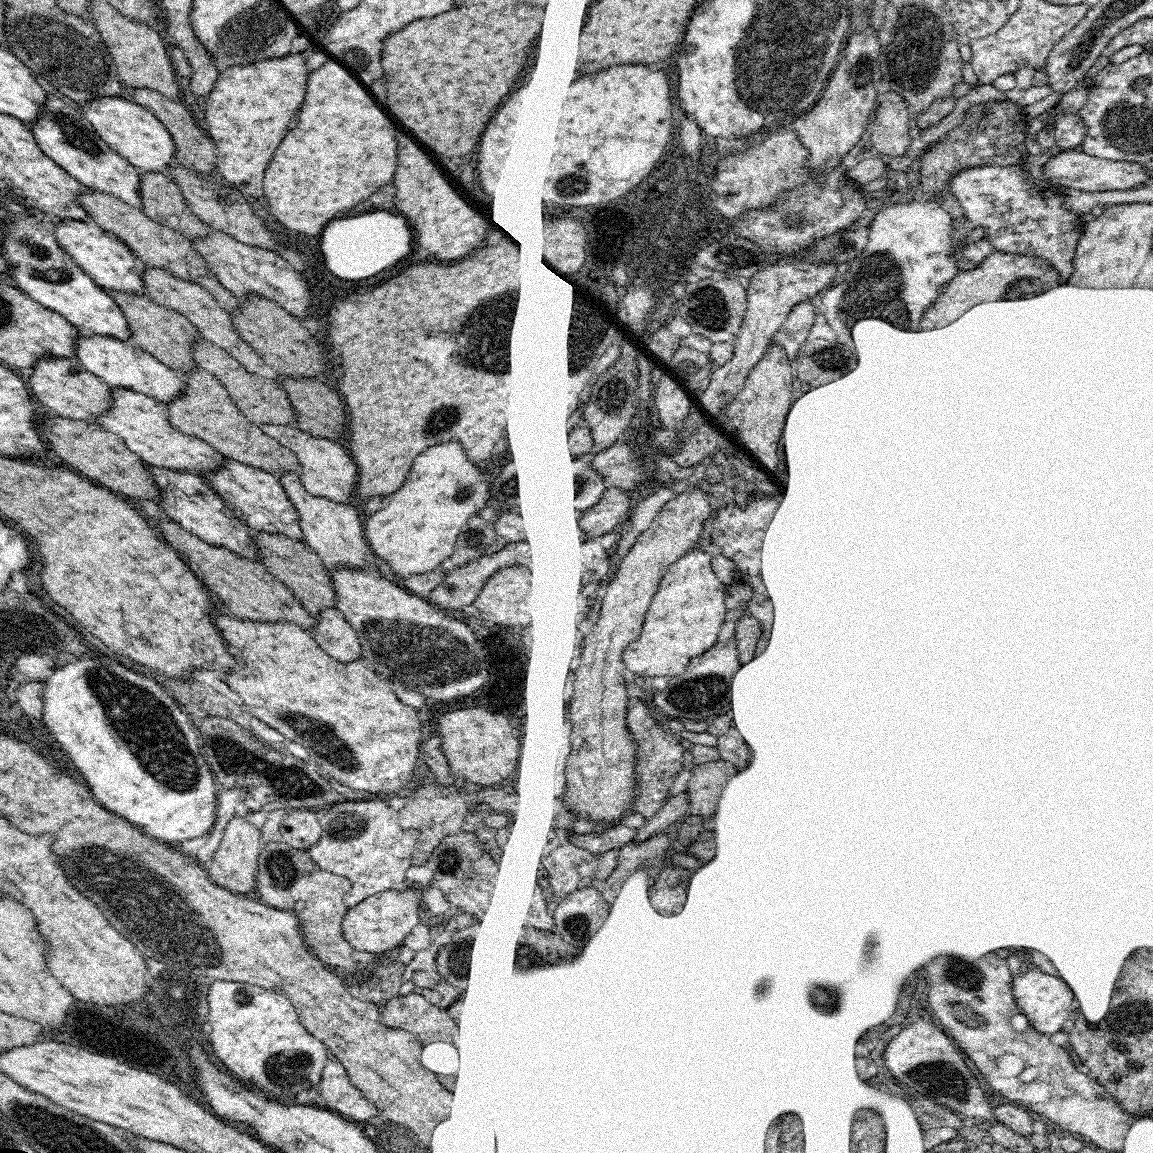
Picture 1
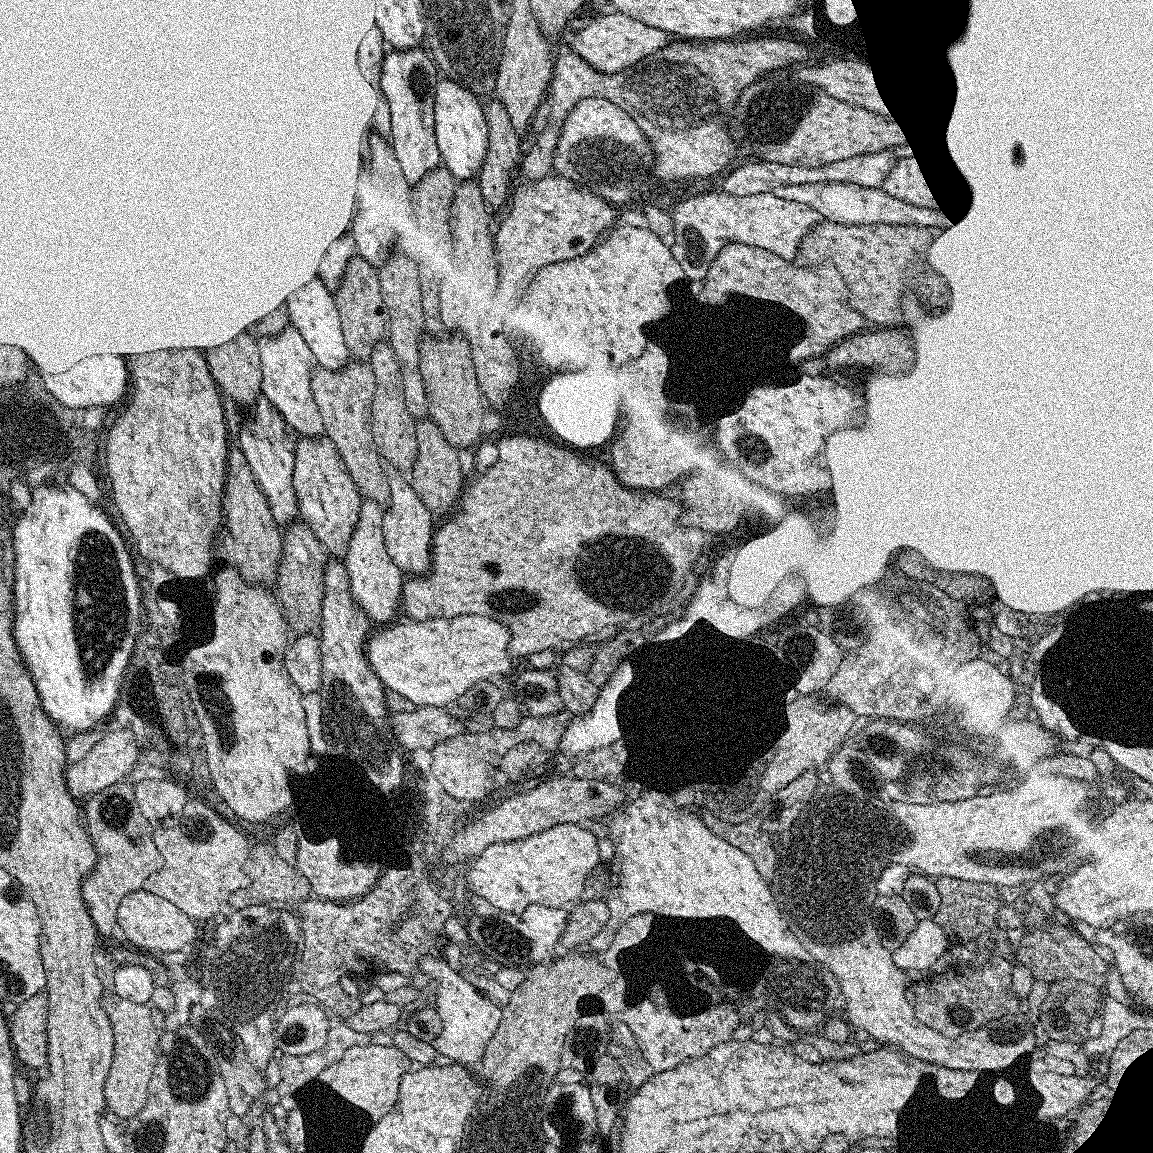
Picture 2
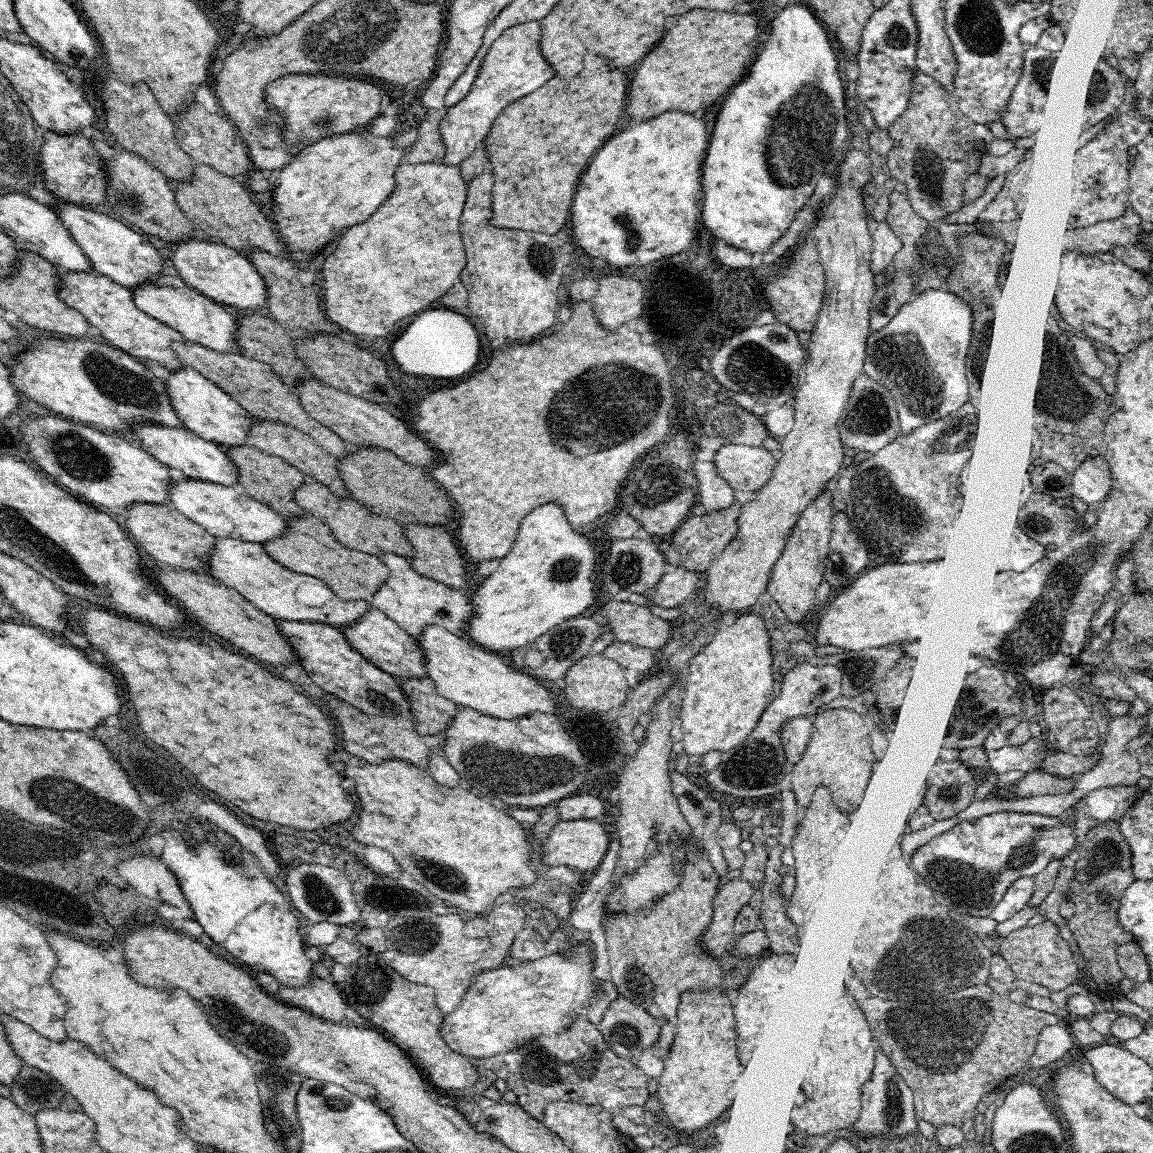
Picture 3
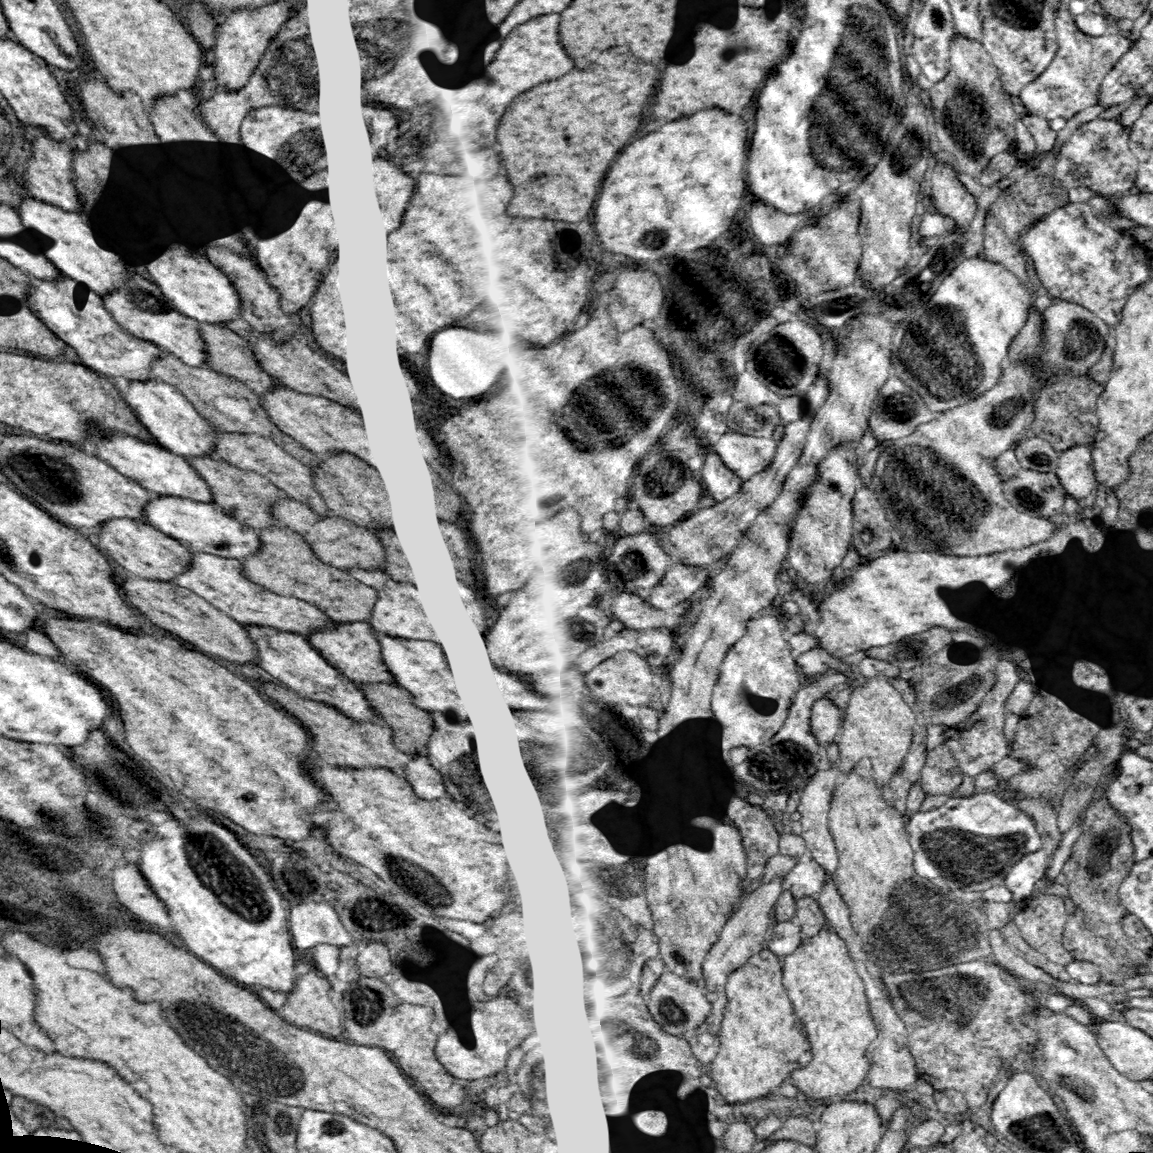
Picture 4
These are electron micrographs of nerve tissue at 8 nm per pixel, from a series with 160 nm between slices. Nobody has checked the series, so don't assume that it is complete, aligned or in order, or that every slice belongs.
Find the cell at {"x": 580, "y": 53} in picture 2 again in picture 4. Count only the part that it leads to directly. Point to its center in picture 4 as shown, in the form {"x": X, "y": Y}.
{"x": 240, "y": 41}

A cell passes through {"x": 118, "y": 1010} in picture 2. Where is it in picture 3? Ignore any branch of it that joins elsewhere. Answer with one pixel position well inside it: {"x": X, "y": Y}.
{"x": 506, "y": 1120}

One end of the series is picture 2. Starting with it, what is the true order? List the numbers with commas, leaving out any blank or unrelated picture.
2, 1, 4, 3

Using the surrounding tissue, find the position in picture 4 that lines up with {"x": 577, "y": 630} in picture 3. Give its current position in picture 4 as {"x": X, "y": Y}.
{"x": 605, "y": 620}

